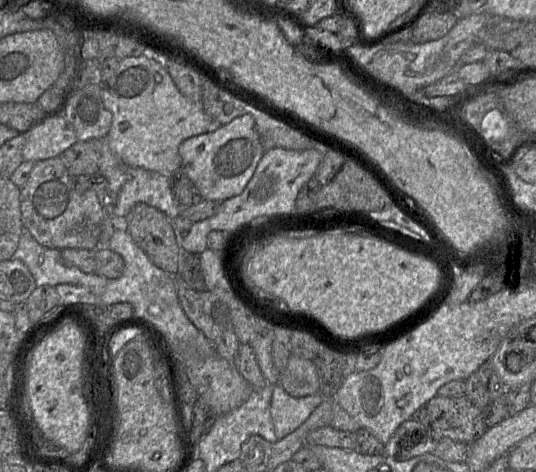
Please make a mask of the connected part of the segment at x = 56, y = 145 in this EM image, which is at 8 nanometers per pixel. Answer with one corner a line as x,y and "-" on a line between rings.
49,114
30,127
24,135
23,160
38,162
60,156
77,141
73,126
63,114

